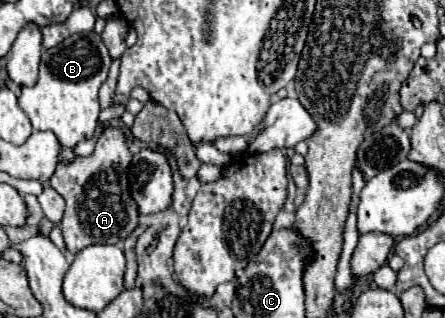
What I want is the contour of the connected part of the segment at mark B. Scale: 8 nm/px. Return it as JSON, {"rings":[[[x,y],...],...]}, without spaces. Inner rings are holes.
{"rings":[[[96,32],[74,34],[62,44],[44,50],[38,82],[32,88],[22,88],[18,98],[20,108],[28,114],[34,130],[52,130],[60,144],[68,148],[76,146],[80,140],[92,138],[100,116],[98,90],[108,78],[110,62],[108,48]]]}

